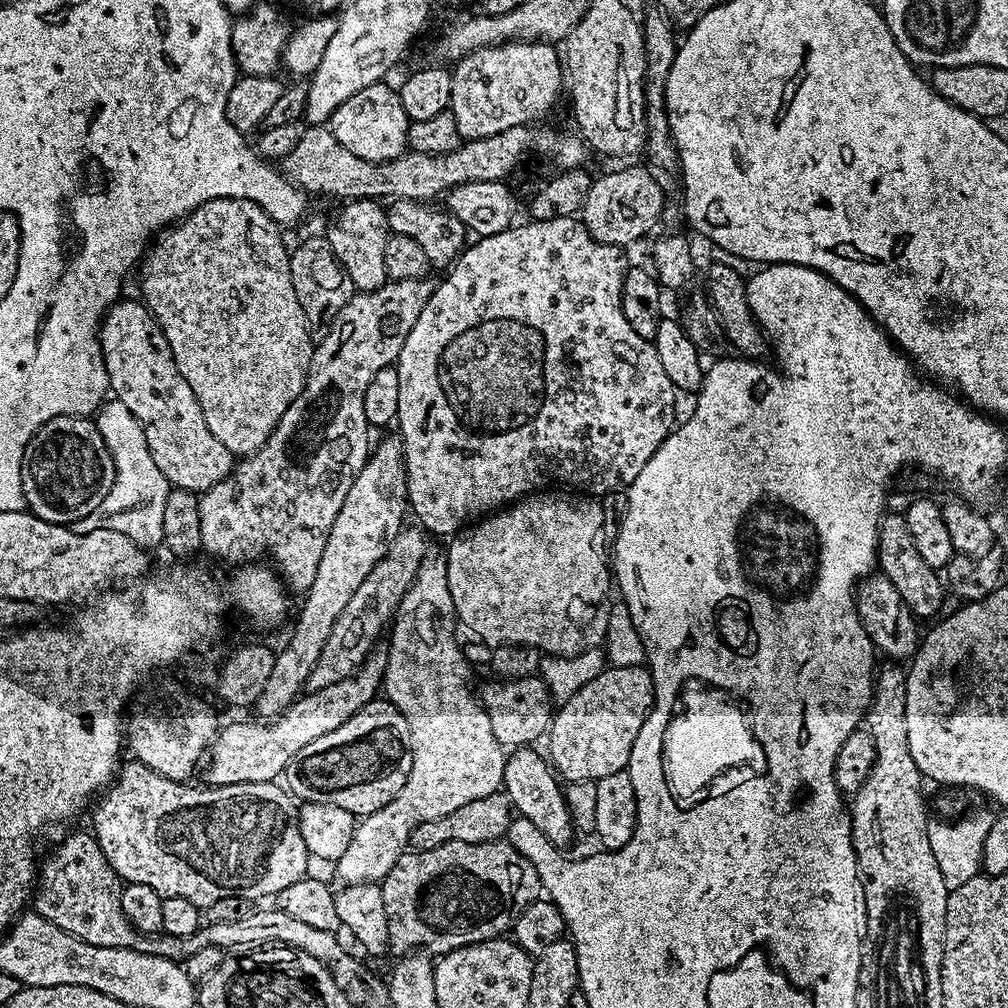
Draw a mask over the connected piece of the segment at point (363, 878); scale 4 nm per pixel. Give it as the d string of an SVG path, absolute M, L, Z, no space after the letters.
M425 558L418 566L414 582L396 607L390 635L387 637L389 640L386 640L388 661L382 692L404 715L406 726L410 726L410 774L406 778L406 786L398 790L398 794L389 804L357 823L350 838L350 846L346 846L346 854L342 854L342 858L334 864L345 885L375 884L383 881L384 876L390 874L394 862L398 862L398 858L404 855L410 834L414 834L417 826L422 826L422 822L446 818L446 814L454 814L454 810L458 810L458 806L466 806L466 802L497 795L504 783L506 749L498 742L498 738L494 738L494 730L490 730L488 711L480 703L474 688L472 692L468 685L472 680L472 672L468 669L468 660L464 657L459 642L456 641L458 621L454 598L448 585L448 561L444 558L432 559Z

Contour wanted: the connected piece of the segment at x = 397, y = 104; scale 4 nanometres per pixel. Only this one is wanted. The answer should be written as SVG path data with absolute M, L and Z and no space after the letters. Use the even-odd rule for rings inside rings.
M381 82L366 86L366 90L358 90L358 94L346 98L346 102L334 110L330 127L334 138L338 138L346 150L358 154L358 158L382 162L398 158L406 150L408 130L403 123L400 125L400 120L408 120L400 101L400 93L395 87L391 88L388 82ZM372 116L376 116L376 124Z

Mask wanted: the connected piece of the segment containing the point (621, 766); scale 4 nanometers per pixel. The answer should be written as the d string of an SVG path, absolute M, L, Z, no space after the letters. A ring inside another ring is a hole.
M644 666L605 667L582 690L578 690L569 700L563 701L555 709L551 724L548 725L547 759L561 781L601 780L609 774L625 771L630 762L630 750L634 750L634 738L638 738L638 730L646 722L652 710L654 693L652 691L652 674Z

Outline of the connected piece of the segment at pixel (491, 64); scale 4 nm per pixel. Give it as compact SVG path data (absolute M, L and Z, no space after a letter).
M514 40L495 44L489 48L479 48L455 61L452 73L452 102L450 111L454 122L458 122L461 141L490 138L502 134L502 130L514 126L528 126L539 116L544 116L552 108L552 103L560 96L560 72L562 76L562 56L551 43L538 40Z

